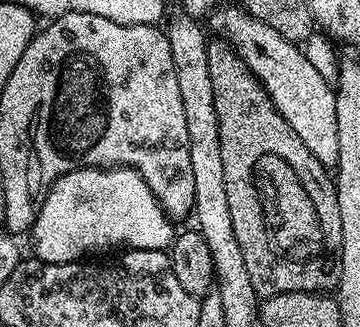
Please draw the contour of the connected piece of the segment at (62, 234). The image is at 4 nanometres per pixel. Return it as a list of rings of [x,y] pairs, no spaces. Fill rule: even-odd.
[[[108,167],[106,169],[75,169],[58,177],[37,211],[37,219],[31,224],[29,238],[35,248],[34,256],[48,265],[64,265],[70,261],[82,262],[90,253],[103,255],[106,249],[161,249],[166,250],[173,240],[171,233],[172,218],[164,213],[157,203],[153,191],[141,179],[141,175],[126,167]]]

